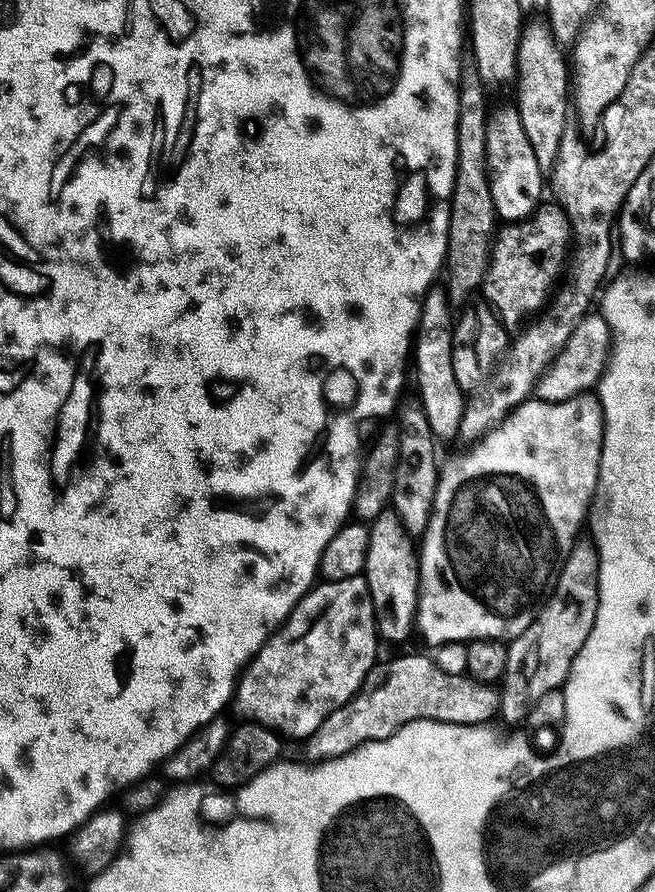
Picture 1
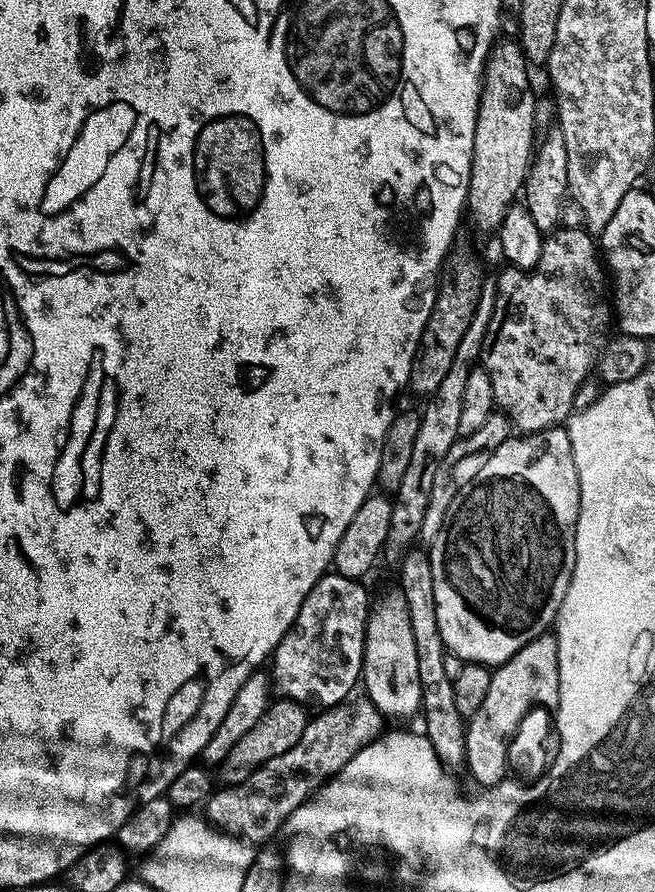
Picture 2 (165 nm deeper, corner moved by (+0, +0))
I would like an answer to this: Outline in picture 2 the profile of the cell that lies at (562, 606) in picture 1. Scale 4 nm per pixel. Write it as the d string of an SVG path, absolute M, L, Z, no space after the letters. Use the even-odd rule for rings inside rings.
M552 634L539 636L530 641L518 654L499 665L490 678L490 691L482 706L466 724L466 769L484 788L501 784L509 775L508 751L511 740L532 708L555 710L560 707L560 662L556 637Z

